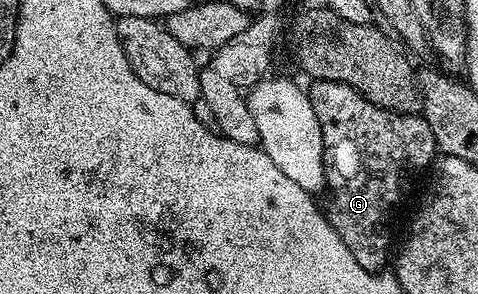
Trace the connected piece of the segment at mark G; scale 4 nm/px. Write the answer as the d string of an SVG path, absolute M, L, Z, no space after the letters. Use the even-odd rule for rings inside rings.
M320 80L312 83L313 87L308 87L307 93L311 100L311 108L315 108L315 116L319 116L319 128L323 132L323 148L325 149L325 184L327 187L327 195L329 194L329 210L327 206L327 217L329 222L335 228L335 232L339 232L339 236L343 240L343 244L347 244L347 248L351 248L351 256L355 256L355 260L359 260L359 264L363 264L363 268L377 272L382 269L381 266L385 261L390 261L391 250L389 254L389 245L393 242L393 213L401 206L401 201L405 198L405 189L409 186L409 181L416 174L421 174L430 169L434 165L435 159L438 157L437 141L431 132L431 128L427 124L427 120L420 114L400 114L394 110L387 108L379 108L375 104L371 104L371 100L367 100L353 86L345 86L342 82L323 82Z

